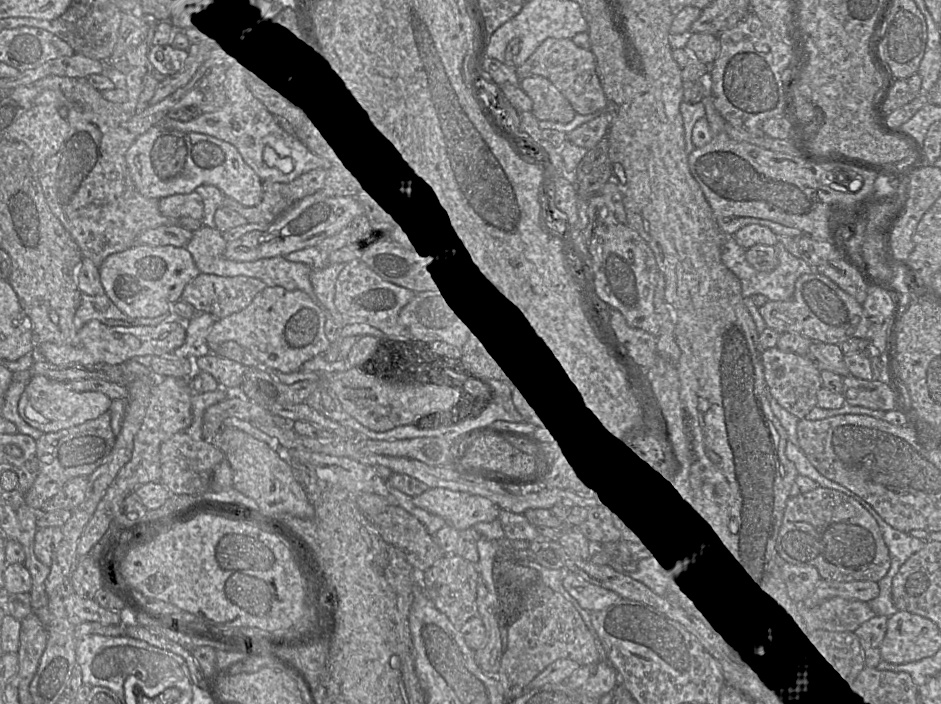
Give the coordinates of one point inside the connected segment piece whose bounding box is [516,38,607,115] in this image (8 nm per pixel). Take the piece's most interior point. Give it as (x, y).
(572, 70)

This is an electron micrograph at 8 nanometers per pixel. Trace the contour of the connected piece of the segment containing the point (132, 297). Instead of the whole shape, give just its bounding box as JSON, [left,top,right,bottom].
[98,245,201,318]

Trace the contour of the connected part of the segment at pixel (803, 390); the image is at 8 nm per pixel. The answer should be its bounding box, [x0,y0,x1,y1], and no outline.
[760,347,822,419]

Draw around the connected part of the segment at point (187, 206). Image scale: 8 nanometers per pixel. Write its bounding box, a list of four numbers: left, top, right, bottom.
[159,190,204,220]

